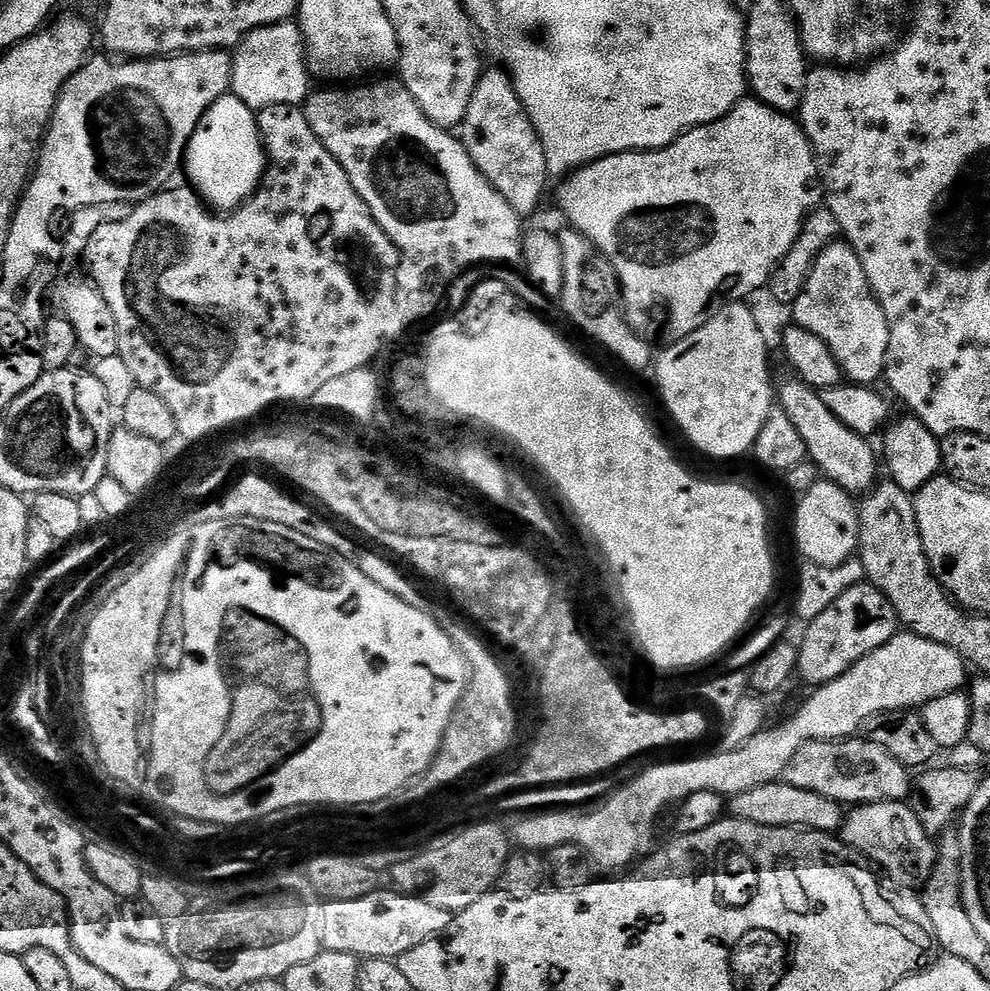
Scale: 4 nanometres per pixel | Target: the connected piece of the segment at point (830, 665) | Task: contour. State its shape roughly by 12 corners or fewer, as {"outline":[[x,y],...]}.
{"outline":[[873,584],[807,621],[796,670],[834,682],[902,625]]}

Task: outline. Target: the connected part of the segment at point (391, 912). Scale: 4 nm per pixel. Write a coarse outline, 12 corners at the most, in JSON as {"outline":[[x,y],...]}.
{"outline":[[377,890],[322,910],[323,951],[396,960],[453,913]]}

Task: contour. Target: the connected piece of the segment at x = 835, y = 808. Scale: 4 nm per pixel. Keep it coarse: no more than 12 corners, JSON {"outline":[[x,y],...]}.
{"outline":[[783,782],[731,797],[758,826],[839,833],[845,805]]}

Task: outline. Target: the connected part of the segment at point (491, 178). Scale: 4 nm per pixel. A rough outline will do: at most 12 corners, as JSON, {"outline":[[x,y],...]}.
{"outline":[[481,71],[462,125],[474,166],[522,218],[550,183],[512,77]]}

